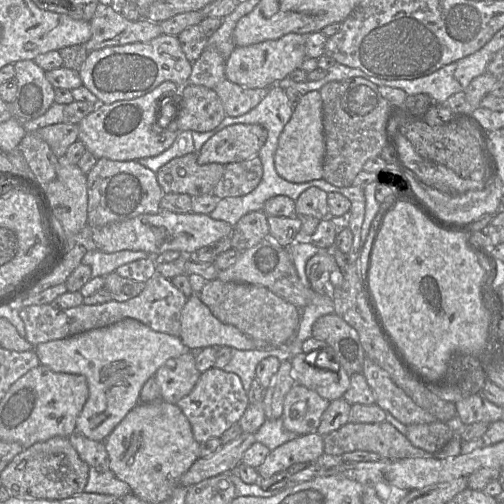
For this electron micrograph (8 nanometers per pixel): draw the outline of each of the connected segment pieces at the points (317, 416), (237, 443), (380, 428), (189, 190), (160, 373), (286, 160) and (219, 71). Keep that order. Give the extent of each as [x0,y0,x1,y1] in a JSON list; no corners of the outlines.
[[283,383,329,435],[179,432,255,487],[323,421,434,460],[156,152,224,197],[155,350,201,404],[274,91,324,183],[188,47,226,89]]

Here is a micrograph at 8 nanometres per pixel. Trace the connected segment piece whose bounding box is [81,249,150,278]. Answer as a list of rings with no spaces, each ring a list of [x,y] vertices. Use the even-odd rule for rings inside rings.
[[[97,249],[89,250],[82,258],[81,264],[91,267],[91,277],[106,276],[118,267],[140,259],[147,259],[150,255],[143,251],[122,250],[105,253]]]

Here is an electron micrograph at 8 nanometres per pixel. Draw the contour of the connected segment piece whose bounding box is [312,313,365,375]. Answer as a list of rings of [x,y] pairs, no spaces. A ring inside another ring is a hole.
[[[336,313],[318,318],[313,324],[312,336],[332,348],[334,359],[349,375],[362,373],[365,351],[358,333]]]

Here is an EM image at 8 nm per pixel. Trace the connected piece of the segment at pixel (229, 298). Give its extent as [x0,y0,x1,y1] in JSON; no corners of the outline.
[198,279,300,349]

